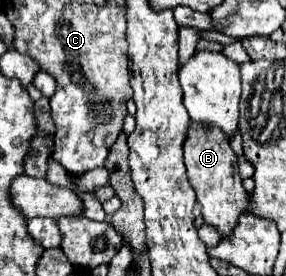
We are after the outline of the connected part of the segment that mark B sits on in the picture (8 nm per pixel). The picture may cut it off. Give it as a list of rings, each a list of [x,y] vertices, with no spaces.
[[[191,124],[183,148],[187,176],[197,194],[197,202],[201,204],[201,216],[205,224],[213,226],[221,238],[229,238],[239,222],[239,216],[249,204],[249,196],[241,184],[235,152],[219,128],[203,128],[197,124]]]

